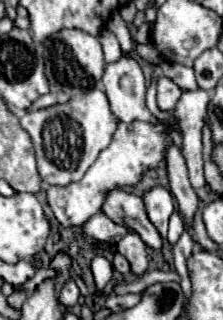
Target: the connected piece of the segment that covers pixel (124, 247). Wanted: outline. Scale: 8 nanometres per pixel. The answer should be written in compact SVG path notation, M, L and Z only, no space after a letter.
M130 231L118 245L116 245L118 253L122 253L128 263L130 263L130 271L134 275L142 275L148 269L148 253L146 253L146 243L140 239L140 235L136 231Z

